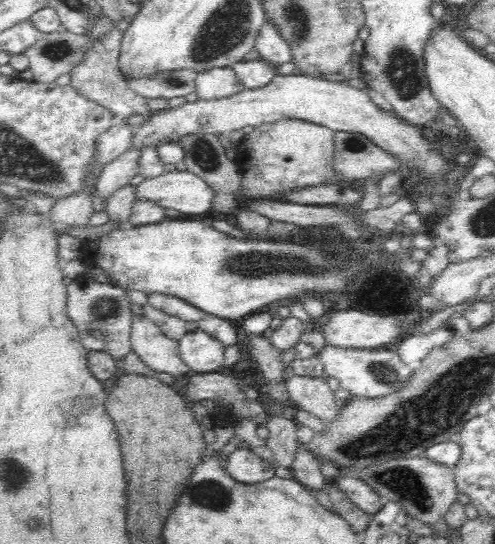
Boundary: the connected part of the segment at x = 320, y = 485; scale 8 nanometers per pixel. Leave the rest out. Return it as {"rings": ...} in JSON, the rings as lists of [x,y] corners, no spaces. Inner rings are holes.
{"rings":[[[302,445],[295,452],[291,472],[293,473],[293,478],[303,484],[308,491],[325,490],[325,477],[320,473],[320,466],[320,461]]]}

